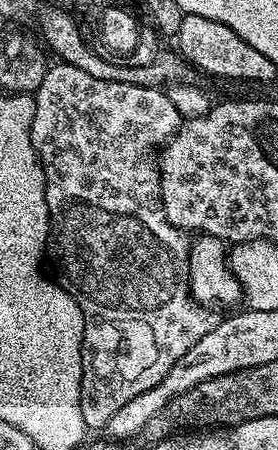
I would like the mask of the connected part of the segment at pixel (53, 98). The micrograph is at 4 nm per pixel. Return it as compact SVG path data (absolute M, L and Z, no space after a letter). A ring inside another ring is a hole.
M61 61L50 66L32 98L36 113L30 136L46 174L52 243L58 246L61 278L81 305L86 322L80 413L84 413L87 428L102 429L132 397L140 397L156 386L199 338L197 334L182 335L190 323L189 315L196 310L188 294L192 239L172 224L162 231L164 221L158 221L163 211L162 185L150 176L156 171L156 152L174 138L184 118L165 90L98 80L84 69ZM138 221L148 225L148 235L146 229L138 229Z

